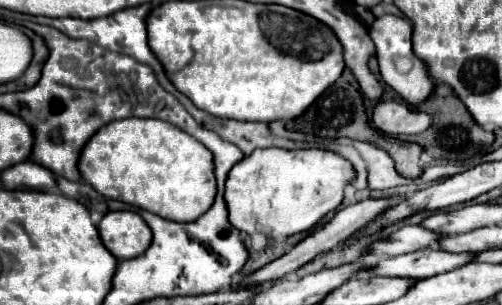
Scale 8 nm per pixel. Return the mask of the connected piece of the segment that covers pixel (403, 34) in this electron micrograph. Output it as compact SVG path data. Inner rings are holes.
M381 16L377 18L371 28L369 36L375 42L375 52L379 60L379 72L381 78L411 106L421 104L425 96L429 96L429 88L433 88L433 80L429 78L425 64L421 64L419 58L411 52L411 22L401 16Z

